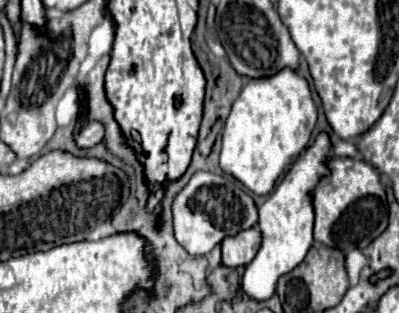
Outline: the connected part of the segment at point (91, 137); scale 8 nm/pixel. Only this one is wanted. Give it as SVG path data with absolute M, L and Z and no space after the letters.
M91 120L91 122L87 122L87 124L81 128L81 132L77 134L75 140L77 140L77 146L79 146L79 148L91 148L91 146L95 146L97 142L103 140L103 134L105 134L103 122Z

